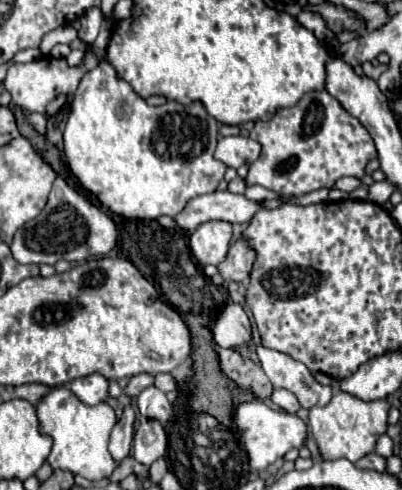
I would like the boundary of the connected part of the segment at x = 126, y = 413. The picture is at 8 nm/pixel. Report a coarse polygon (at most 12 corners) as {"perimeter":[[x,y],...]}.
{"perimeter":[[127,406],[113,426],[109,452],[115,462],[129,456],[135,410]]}

